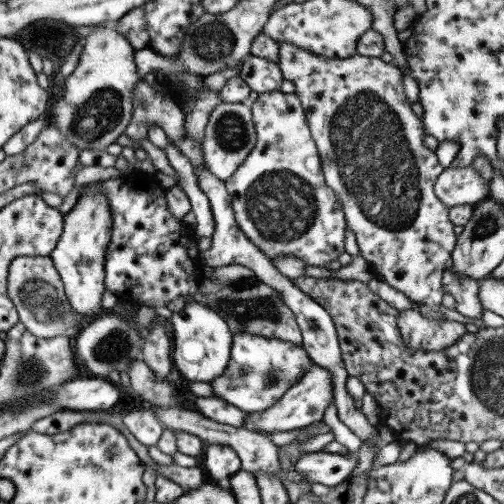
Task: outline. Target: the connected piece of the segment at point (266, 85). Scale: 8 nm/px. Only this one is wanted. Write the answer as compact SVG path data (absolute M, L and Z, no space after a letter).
M252 54L243 60L238 77L256 94L280 91L283 81L278 63Z

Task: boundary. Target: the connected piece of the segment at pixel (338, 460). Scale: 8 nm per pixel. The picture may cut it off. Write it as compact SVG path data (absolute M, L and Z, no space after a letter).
M325 450L304 453L295 460L291 469L295 469L307 482L334 487L348 479L357 465L357 452L349 453L350 455L340 455Z

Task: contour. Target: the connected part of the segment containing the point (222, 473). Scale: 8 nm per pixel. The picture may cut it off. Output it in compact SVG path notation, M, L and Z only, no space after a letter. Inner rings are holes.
M213 444L208 445L205 452L204 464L206 475L226 483L232 473L242 469L241 460L232 447Z

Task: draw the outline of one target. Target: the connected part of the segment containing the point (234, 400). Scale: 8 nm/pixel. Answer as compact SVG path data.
M237 332L233 335L230 354L230 362L224 374L210 384L216 397L249 413L262 412L276 404L304 376L312 362L303 346L275 337L254 336L250 332Z

